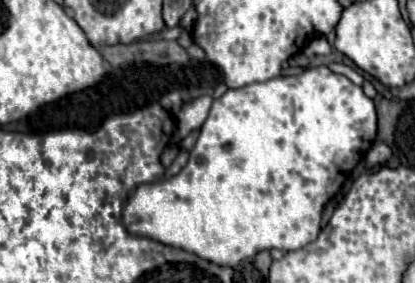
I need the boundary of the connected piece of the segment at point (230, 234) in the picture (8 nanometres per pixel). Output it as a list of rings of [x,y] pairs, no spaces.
[[[327,66],[309,68],[299,76],[277,76],[277,78],[265,80],[265,82],[247,84],[243,88],[229,88],[221,98],[217,98],[213,102],[211,112],[201,126],[201,134],[197,138],[195,150],[189,152],[189,160],[183,166],[183,170],[179,174],[175,174],[173,178],[135,186],[131,190],[131,196],[127,196],[127,200],[123,204],[121,222],[127,228],[127,232],[133,236],[151,238],[151,240],[163,242],[167,246],[181,248],[185,252],[193,252],[193,254],[197,254],[201,258],[209,258],[211,262],[217,262],[221,266],[237,266],[241,260],[251,258],[261,250],[271,250],[271,248],[279,248],[283,252],[299,250],[305,244],[313,242],[313,238],[317,238],[323,206],[327,204],[329,198],[333,198],[339,192],[339,188],[343,186],[343,182],[347,180],[347,176],[351,174],[355,164],[371,148],[375,136],[377,136],[377,114],[375,114],[373,100],[363,94],[361,86],[355,86],[345,76],[331,72]]]

